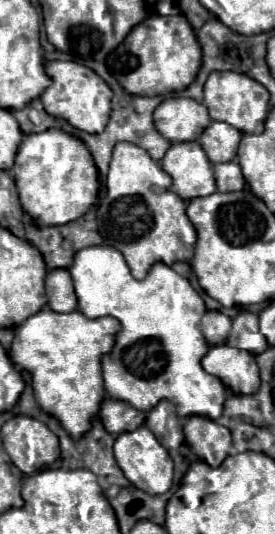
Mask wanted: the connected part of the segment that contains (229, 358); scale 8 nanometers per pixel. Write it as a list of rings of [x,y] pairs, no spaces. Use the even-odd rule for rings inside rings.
[[[227,344],[211,346],[201,364],[235,394],[255,394],[259,390],[259,368],[251,352]]]

